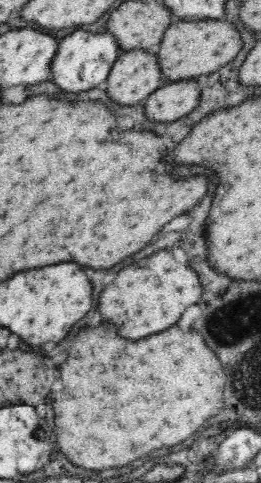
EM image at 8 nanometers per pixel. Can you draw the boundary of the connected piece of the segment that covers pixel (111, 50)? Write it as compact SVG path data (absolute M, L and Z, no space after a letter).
M77 28L58 43L50 68L54 74L52 80L61 90L73 94L102 86L120 52L117 37L109 31L92 33L91 28Z

